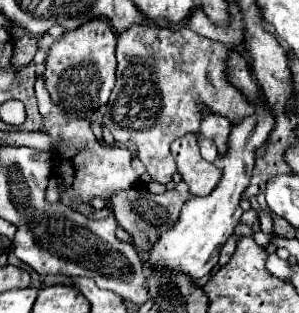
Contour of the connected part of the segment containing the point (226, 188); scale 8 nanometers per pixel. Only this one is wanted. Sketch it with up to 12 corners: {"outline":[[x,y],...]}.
{"outline":[[238,53],[228,79],[256,113],[232,125],[224,171],[188,197],[142,259],[150,269],[208,275],[242,215],[254,153],[274,117]]}

